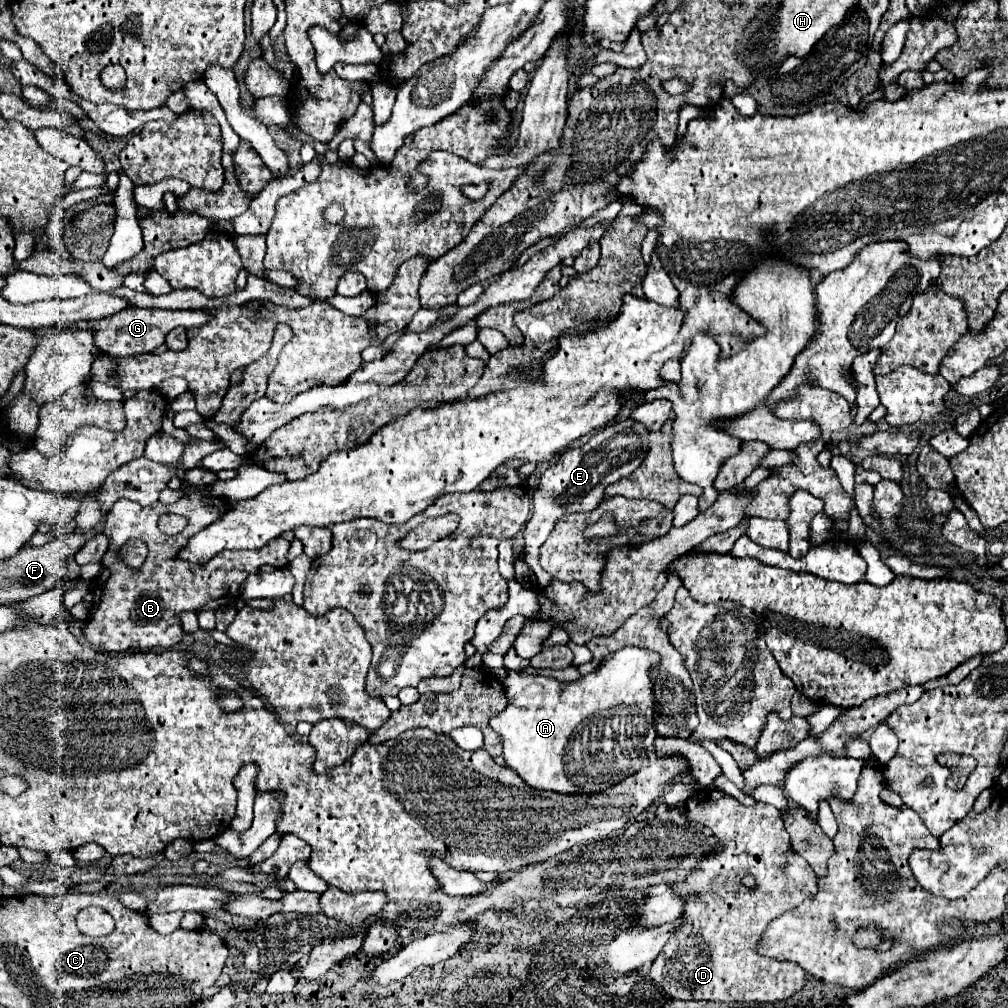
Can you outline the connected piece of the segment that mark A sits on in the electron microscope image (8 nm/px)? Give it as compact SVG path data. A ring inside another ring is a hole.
M626 646L602 660L602 664L574 682L558 682L548 676L510 676L502 682L508 706L490 718L494 732L502 736L502 754L506 766L518 772L532 788L556 790L564 794L600 792L610 784L634 774L654 744L654 690L650 670L660 666L660 654L648 648Z

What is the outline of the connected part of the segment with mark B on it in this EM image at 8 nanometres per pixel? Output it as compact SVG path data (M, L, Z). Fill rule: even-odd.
M200 494L182 496L174 504L162 504L160 500L150 506L142 506L132 500L116 500L106 514L104 534L110 546L102 558L102 572L92 580L94 606L84 624L84 638L90 644L102 646L110 652L122 650L170 650L182 640L182 626L178 612L182 610L210 610L238 600L238 588L250 572L268 564L268 544L258 550L224 550L218 552L208 564L188 564L178 558L180 548L188 544L188 538L200 532L204 526L216 522L228 510L228 502L222 498L206 498ZM174 512L188 518L188 526L178 536L160 536L158 516ZM132 538L140 538L148 546L146 564L138 570L128 568L120 560L120 548Z

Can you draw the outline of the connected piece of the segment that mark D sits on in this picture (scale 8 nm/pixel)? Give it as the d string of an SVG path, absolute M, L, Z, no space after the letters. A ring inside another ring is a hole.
M704 788L686 802L686 816L708 826L720 838L722 846L716 848L710 854L712 860L704 860L694 870L694 874L672 884L678 894L690 896L684 908L684 914L688 918L684 928L670 938L662 954L654 960L650 978L660 984L666 994L682 1000L714 1000L728 1002L730 1006L740 1006L746 1002L778 1002L790 998L804 984L804 968L800 968L800 964L776 962L772 958L754 958L758 956L756 944L760 942L760 936L764 934L764 928L768 928L770 920L796 908L804 898L816 894L816 874L800 856L792 854L790 836L782 826L780 812L770 804L756 802L754 806L744 806L722 790ZM744 876L754 876L754 890L744 888Z

